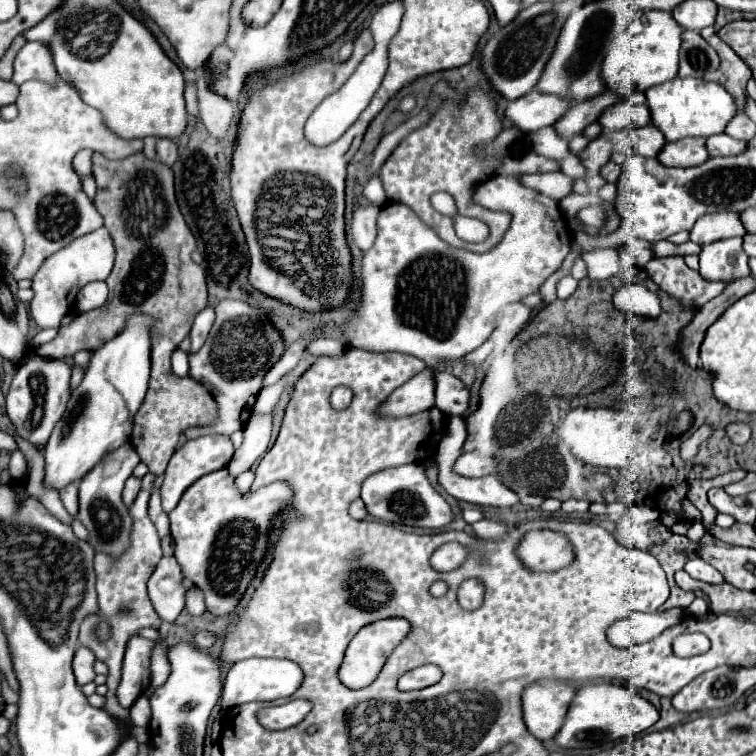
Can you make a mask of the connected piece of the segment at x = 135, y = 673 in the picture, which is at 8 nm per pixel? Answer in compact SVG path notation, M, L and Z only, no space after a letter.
M134 636L124 654L122 676L116 688L116 698L122 708L130 708L136 698L150 686L150 652L154 648L152 640Z

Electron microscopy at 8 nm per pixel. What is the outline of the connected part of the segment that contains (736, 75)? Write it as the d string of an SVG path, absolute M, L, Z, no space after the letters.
M712 34L708 42L718 52L722 62L720 62L720 68L706 74L704 80L720 82L736 98L736 104L738 104L738 108L742 112L744 110L744 100L746 100L746 82L750 80L752 70L718 34Z

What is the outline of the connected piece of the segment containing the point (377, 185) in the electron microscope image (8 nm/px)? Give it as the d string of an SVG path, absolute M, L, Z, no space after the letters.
M372 178L364 186L364 198L368 198L372 204L386 204L386 194L384 194L382 182L378 178Z

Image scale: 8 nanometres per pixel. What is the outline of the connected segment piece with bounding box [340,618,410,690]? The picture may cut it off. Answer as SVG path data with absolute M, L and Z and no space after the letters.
M388 618L388 620L378 620L378 622L372 622L368 626L364 626L354 638L352 642L348 644L348 650L346 650L346 658L340 666L340 680L344 686L352 688L352 690L360 690L368 684L372 684L378 674L380 674L380 668L384 666L386 658L392 654L394 646L398 646L406 634L410 632L410 624L404 620L404 618Z

